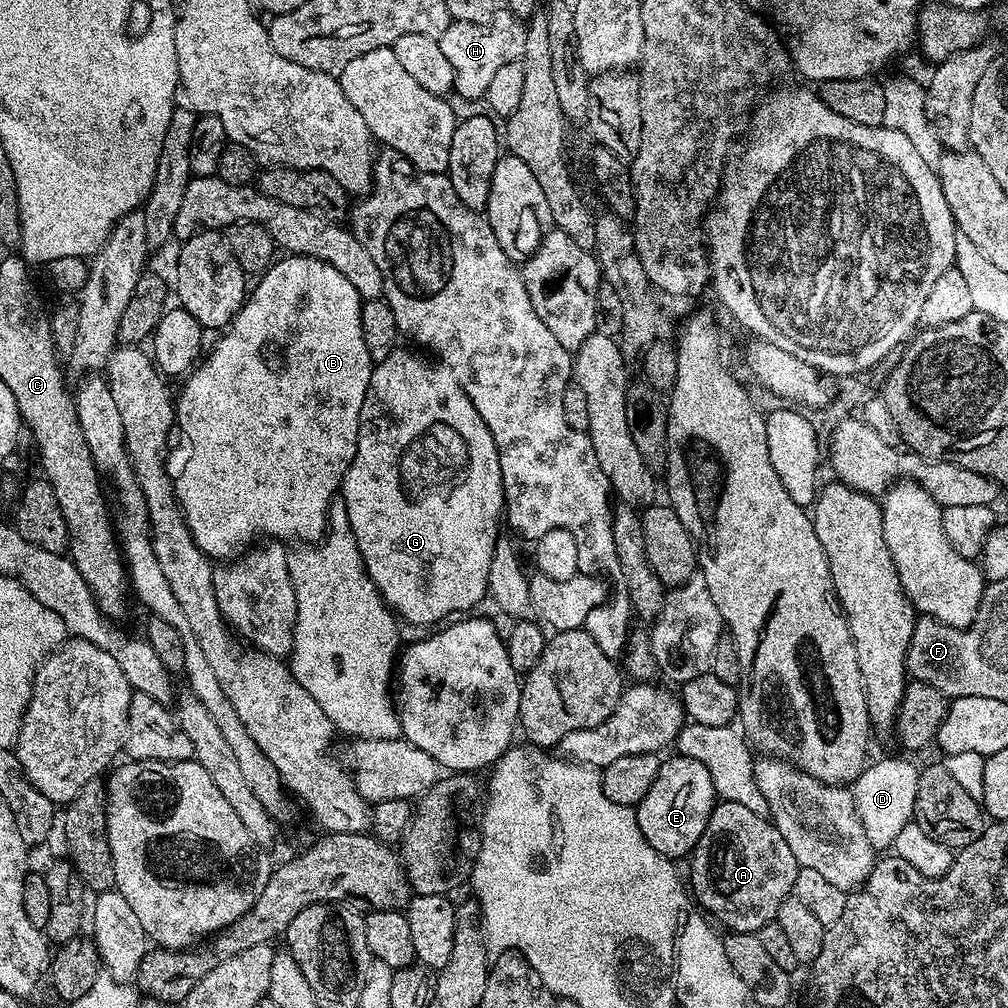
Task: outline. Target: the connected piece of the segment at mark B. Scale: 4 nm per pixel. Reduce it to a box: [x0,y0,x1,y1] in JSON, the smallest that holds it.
[166,254,374,562]

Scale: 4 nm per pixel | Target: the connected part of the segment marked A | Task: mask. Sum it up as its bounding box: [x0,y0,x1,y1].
[690,800,801,933]

